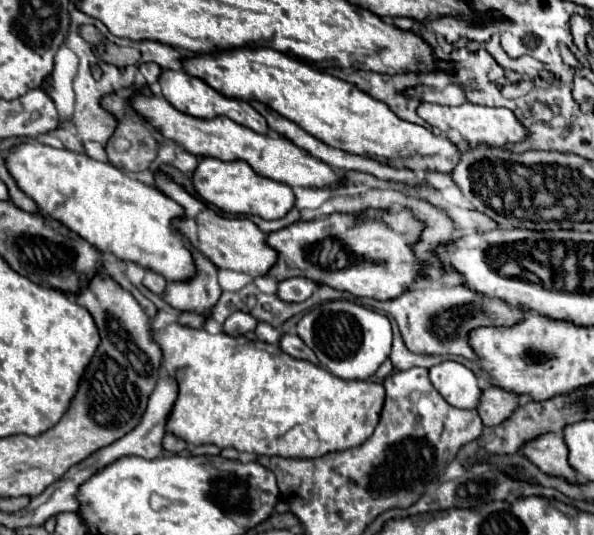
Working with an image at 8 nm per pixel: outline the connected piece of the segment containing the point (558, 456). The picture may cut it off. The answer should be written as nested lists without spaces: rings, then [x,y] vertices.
[[[555,432],[541,434],[525,442],[525,446],[519,452],[527,456],[531,462],[535,462],[535,466],[539,466],[539,470],[543,470],[545,474],[563,476],[569,482],[577,482],[575,470],[571,470],[567,462],[567,446],[563,446],[561,434]]]

